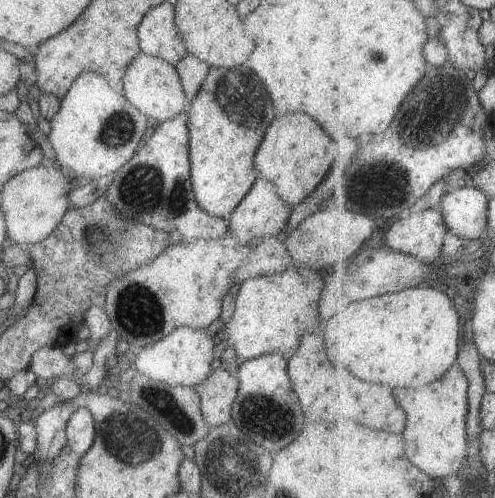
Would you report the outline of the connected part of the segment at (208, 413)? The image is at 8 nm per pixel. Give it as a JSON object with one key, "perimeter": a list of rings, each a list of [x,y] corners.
{"perimeter":[[[216,368],[201,382],[193,387],[200,399],[200,412],[209,429],[232,421],[232,403],[239,387],[235,375],[223,368]]]}

